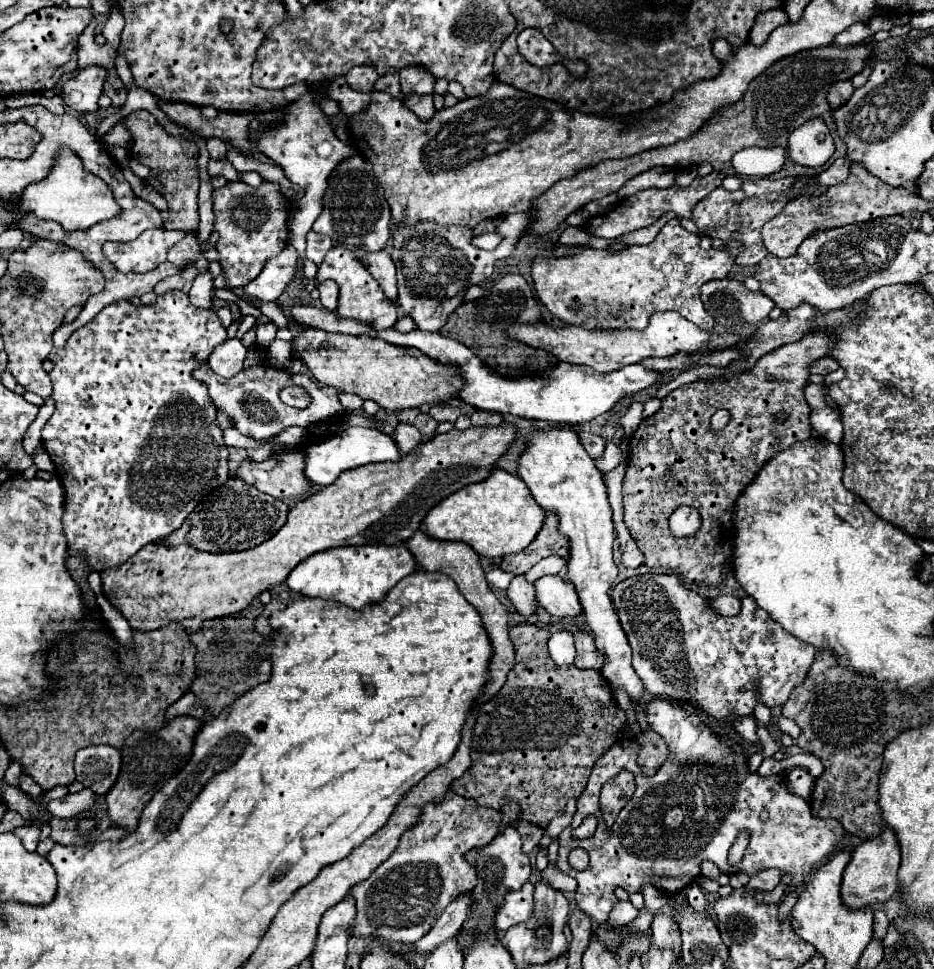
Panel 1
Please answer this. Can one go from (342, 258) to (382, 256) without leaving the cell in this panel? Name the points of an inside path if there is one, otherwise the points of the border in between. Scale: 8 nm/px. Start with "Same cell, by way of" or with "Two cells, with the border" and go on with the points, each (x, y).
Two cells, with the border (356, 255), (361, 260), (361, 263), (365, 265), (367, 271), (377, 280), (389, 301), (396, 303)

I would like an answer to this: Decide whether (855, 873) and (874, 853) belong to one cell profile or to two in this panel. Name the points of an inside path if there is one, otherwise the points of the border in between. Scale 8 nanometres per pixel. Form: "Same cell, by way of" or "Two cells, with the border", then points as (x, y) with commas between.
Same cell, by way of (865, 867)

